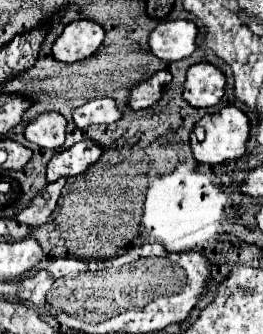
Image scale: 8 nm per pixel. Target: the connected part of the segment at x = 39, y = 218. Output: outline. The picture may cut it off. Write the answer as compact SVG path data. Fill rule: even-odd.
M36 196L34 202L16 216L16 220L26 226L42 226L50 218L52 210L54 210L54 204L50 198Z

